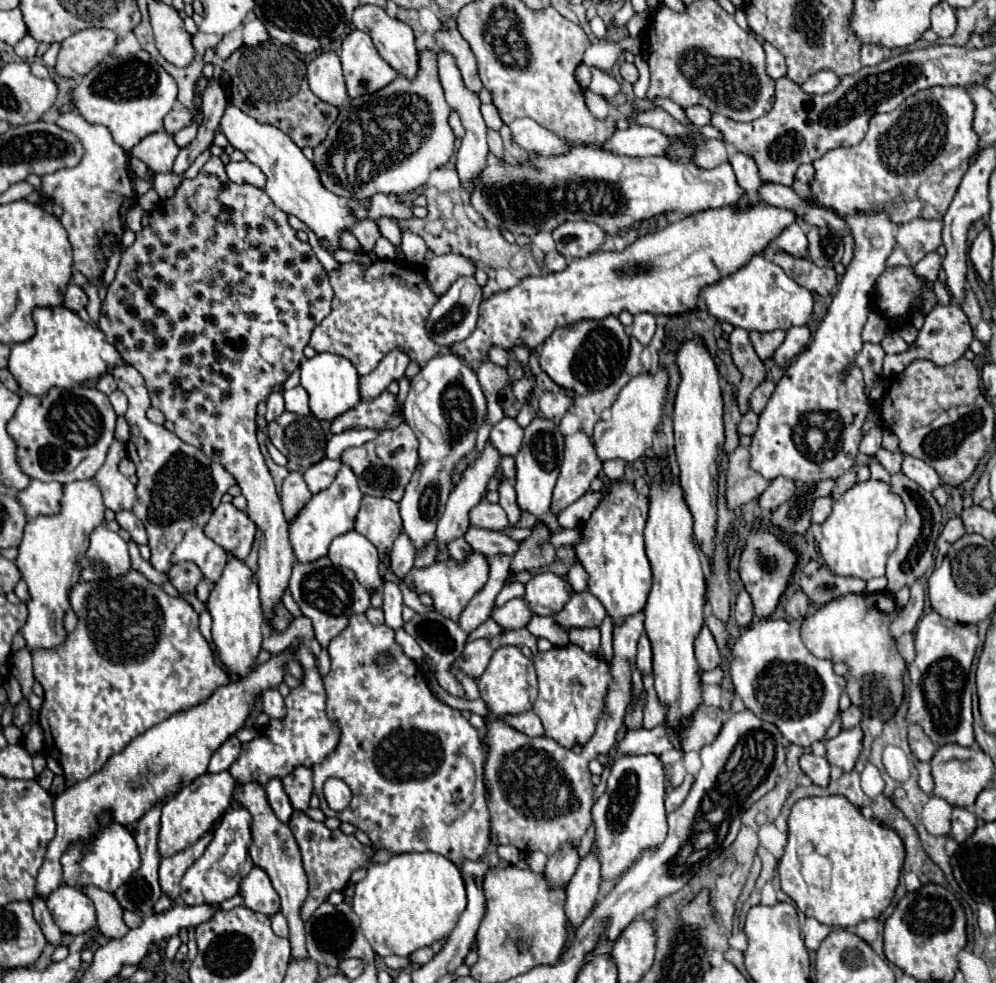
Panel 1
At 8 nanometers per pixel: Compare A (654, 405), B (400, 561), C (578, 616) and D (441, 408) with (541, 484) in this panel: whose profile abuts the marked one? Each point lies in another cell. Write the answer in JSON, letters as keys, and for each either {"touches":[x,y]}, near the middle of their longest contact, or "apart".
{"A":"apart","B":"apart","C":"apart","D":"apart"}

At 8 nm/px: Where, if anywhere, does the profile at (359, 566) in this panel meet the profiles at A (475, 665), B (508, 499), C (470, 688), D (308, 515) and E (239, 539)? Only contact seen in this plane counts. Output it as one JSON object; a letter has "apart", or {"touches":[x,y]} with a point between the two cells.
{"A":"apart","B":"apart","C":"apart","D":{"touches":[336,537]},"E":"apart"}

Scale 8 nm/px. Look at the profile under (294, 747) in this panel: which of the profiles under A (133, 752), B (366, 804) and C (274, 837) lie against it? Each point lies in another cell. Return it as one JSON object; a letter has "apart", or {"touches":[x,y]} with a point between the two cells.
{"A":{"touches":[296,649]},"B":{"touches":[333,721]},"C":{"touches":[250,783]}}

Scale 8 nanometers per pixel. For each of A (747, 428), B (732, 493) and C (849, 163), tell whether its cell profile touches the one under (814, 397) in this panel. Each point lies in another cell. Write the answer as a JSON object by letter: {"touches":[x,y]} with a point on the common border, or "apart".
{"A":{"touches":[756,427]},"B":{"touches":[753,469]},"C":{"touches":[863,213]}}

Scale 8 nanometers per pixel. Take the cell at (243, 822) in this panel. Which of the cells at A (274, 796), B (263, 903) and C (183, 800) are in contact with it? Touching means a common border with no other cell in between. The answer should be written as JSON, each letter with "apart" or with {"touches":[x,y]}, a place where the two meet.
{"A":"apart","B":{"touches":[244,877]},"C":{"touches":[221,817]}}

